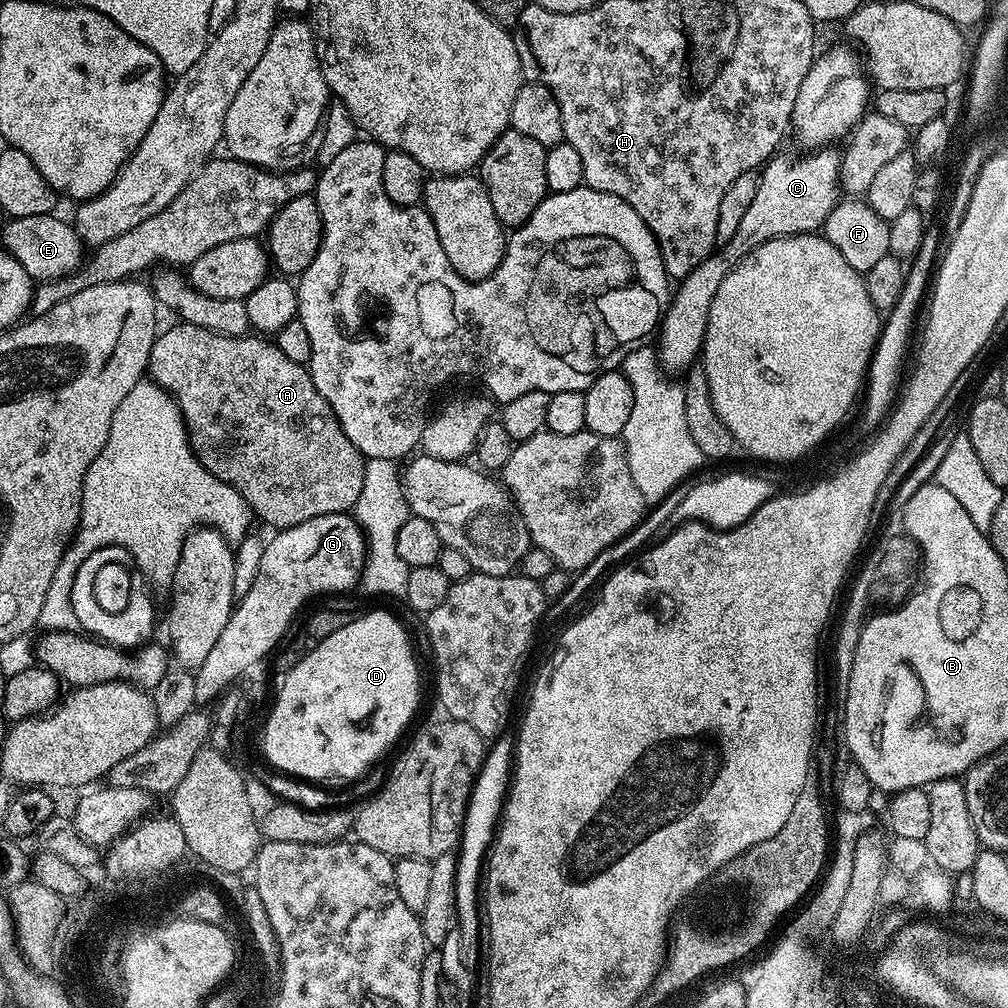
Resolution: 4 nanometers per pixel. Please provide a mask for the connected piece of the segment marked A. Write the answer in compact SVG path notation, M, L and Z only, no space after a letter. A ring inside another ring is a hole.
M176 322L173 328L168 328L165 332L163 329L157 335L154 346L150 350L146 372L159 388L167 388L171 392L172 399L179 406L180 413L184 415L188 444L192 447L192 453L198 458L198 462L202 462L202 466L206 470L210 470L210 474L214 474L214 478L239 490L241 498L248 503L257 521L261 520L262 523L269 524L272 530L279 530L298 526L310 518L353 511L355 503L358 502L358 496L362 493L366 457L356 449L354 442L350 442L350 438L346 438L334 410L330 410L326 398L322 398L322 394L318 394L318 386L314 386L307 367L298 362L290 362L290 358L286 358L286 354L282 354L282 350L278 350L278 346L271 339L261 338L256 334L223 336L206 330L202 326Z

